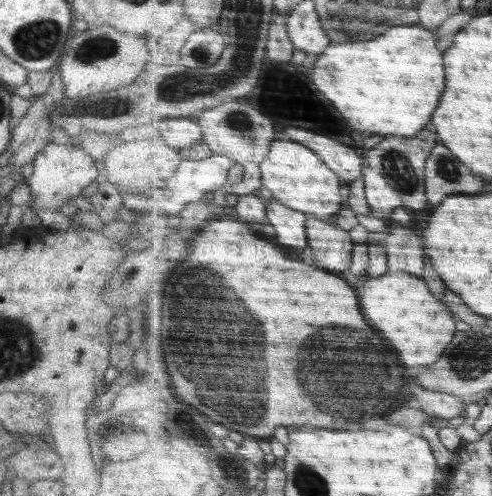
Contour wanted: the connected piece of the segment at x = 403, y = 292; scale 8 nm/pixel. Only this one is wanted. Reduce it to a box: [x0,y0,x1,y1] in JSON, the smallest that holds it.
[363,272,457,370]

